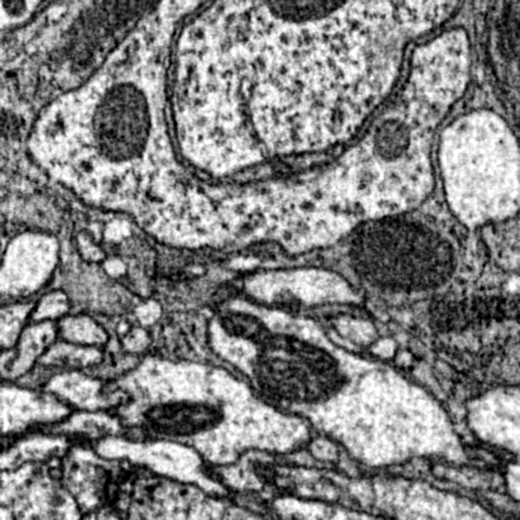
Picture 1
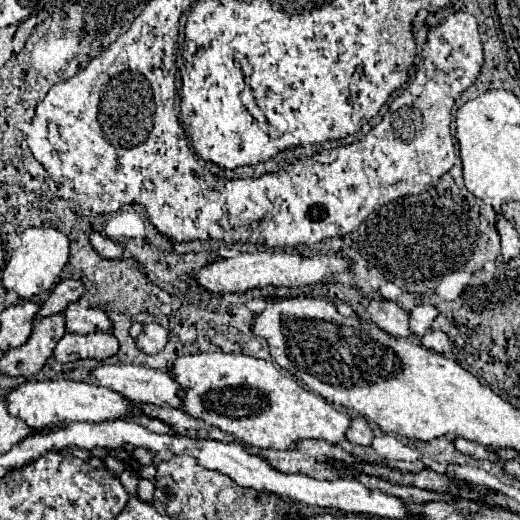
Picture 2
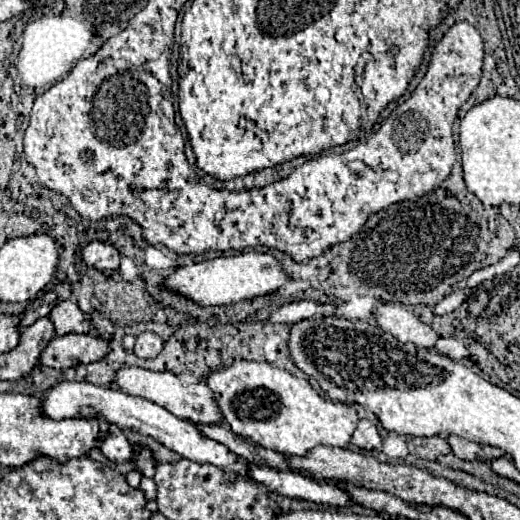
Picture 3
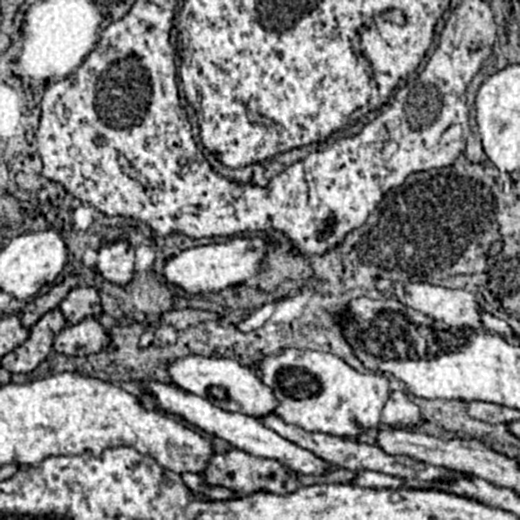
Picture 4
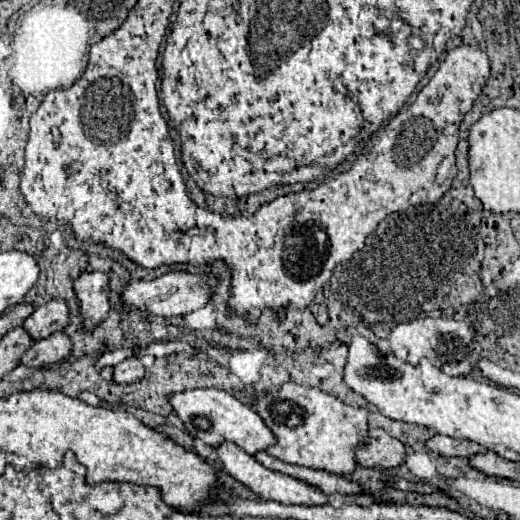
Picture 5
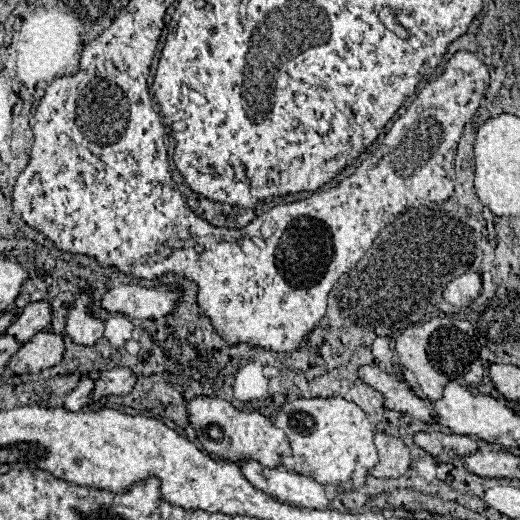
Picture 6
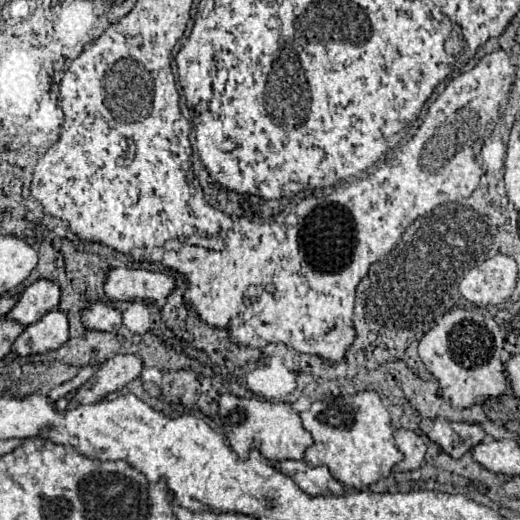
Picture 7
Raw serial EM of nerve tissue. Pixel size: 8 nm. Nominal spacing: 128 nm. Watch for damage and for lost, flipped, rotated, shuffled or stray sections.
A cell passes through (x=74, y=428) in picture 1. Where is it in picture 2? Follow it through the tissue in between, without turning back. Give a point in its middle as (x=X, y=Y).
(x=178, y=419)

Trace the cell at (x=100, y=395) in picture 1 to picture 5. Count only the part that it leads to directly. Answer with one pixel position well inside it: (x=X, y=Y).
(x=211, y=414)

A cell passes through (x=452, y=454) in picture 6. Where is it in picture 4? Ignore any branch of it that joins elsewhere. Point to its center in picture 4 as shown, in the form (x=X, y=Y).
(x=490, y=413)

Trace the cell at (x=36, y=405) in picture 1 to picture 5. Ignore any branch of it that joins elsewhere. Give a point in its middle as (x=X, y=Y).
(x=274, y=486)

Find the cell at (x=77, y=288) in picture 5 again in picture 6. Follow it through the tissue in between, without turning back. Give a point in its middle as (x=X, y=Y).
(x=85, y=329)

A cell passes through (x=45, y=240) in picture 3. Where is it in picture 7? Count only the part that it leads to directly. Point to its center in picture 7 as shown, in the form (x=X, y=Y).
(x=4, y=262)

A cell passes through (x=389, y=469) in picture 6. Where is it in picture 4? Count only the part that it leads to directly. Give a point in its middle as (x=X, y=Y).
(x=399, y=412)

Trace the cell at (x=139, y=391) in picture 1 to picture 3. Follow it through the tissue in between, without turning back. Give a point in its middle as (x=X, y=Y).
(x=260, y=402)

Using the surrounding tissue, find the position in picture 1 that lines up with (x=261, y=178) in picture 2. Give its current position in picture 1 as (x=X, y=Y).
(x=245, y=195)

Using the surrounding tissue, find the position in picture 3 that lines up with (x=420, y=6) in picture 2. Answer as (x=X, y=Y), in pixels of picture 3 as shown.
(x=420, y=6)

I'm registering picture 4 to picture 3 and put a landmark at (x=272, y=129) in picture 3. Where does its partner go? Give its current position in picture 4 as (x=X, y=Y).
(x=283, y=104)

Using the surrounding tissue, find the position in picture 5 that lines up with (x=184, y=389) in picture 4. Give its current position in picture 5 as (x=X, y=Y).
(x=158, y=408)

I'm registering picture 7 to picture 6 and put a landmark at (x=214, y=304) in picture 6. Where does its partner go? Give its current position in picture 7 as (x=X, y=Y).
(x=235, y=286)

